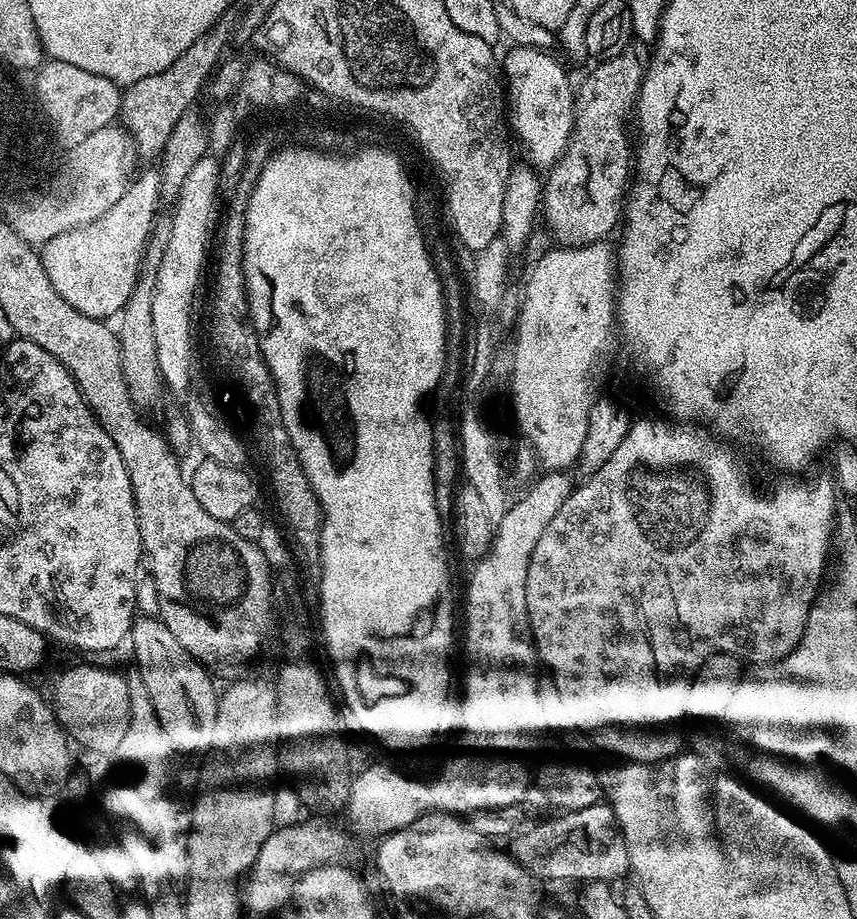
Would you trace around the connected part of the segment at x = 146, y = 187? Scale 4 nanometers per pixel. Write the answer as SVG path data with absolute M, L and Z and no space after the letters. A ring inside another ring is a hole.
M155 167L148 168L140 177L129 183L126 194L106 210L94 222L86 222L74 230L66 230L66 234L58 234L50 238L40 249L40 260L44 263L46 274L58 292L74 308L95 320L104 320L114 310L118 310L130 298L140 273L140 263L152 233L152 226L158 214L156 207L161 207L160 174Z

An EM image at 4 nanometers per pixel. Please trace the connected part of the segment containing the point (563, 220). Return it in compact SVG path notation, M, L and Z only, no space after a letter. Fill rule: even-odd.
M637 43L626 47L622 54L599 61L596 69L575 89L576 121L572 127L572 141L566 146L560 161L547 171L542 184L542 216L548 219L548 228L556 235L557 245L581 248L584 244L595 244L608 238L604 236L612 231L615 233L621 223L626 208L626 193L630 187L630 165L634 160L633 149L628 149L628 128L624 125L624 119L633 115L642 78L648 69L649 55L649 45Z

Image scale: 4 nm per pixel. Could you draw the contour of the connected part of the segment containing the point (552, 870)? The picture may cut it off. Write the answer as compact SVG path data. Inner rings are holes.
M608 803L591 804L573 812L561 811L553 820L544 820L533 828L525 827L511 837L510 855L523 866L528 873L541 882L547 880L580 880L615 882L630 872L630 854L626 854L626 842L616 825L616 816Z

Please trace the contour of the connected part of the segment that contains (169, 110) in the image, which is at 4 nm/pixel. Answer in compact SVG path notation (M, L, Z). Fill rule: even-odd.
M235 11L223 12L202 34L202 38L196 39L194 43L166 70L162 70L149 78L139 79L134 84L127 85L123 91L120 101L120 120L125 132L128 133L131 143L144 156L159 157L166 146L166 138L170 138L170 130L178 126L178 118L186 114L195 104L196 95L200 92L200 87L209 83L210 77L216 71L224 52L228 48L228 42L238 28L238 16Z

